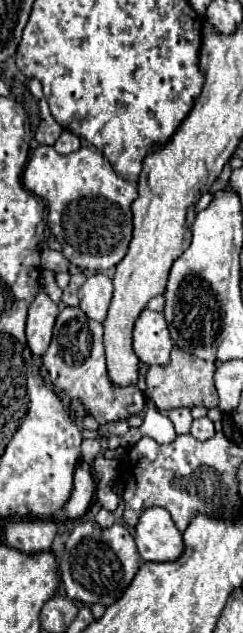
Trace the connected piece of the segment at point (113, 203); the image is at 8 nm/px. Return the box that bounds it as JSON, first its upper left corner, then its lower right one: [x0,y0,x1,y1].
[22,145,138,271]

